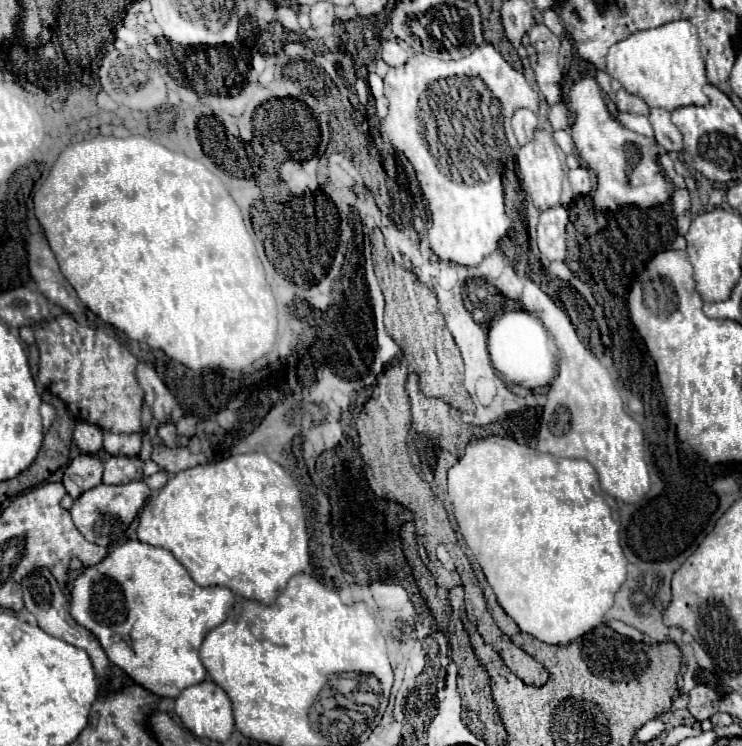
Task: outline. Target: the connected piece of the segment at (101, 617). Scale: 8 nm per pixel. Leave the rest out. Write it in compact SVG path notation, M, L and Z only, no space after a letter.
M128 540L76 578L70 614L98 638L108 660L138 686L176 700L184 688L206 678L206 668L198 658L200 644L210 628L226 620L232 606L234 594L228 588L196 586L168 550Z

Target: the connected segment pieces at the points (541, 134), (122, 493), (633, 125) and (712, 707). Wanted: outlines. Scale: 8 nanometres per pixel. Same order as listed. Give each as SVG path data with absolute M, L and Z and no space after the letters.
M544 128L536 130L530 144L520 146L520 150L516 154L516 162L518 162L518 170L520 170L520 184L526 190L526 194L530 194L534 206L538 210L546 210L550 206L556 206L560 202L564 170L562 170L562 154L558 150L558 144L554 142L552 132L548 132Z
M142 480L118 484L118 486L98 484L98 486L82 492L80 498L74 500L70 514L72 514L76 528L82 532L82 536L88 542L94 542L98 546L114 546L114 544L120 544L126 540L126 530L128 530L130 522L138 516L138 512L144 506L148 496L150 496L150 488Z
M620 112L616 116L616 120L620 124L624 124L628 130L634 130L634 132L640 132L642 136L650 136L654 140L654 130L648 122L646 116L640 116L640 114L630 114L630 112Z
M698 684L690 690L690 714L696 718L696 724L702 724L718 712L718 700L720 696L704 684Z

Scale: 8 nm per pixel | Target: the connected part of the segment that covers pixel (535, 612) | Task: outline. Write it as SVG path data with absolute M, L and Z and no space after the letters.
M488 436L488 438L480 438L480 440L472 440L466 446L464 456L458 460L456 466L452 466L448 470L448 490L450 490L450 500L454 506L454 518L458 522L458 528L464 536L466 546L472 550L476 562L480 564L488 584L492 586L498 604L504 608L504 612L518 624L518 628L546 644L570 644L576 638L580 638L582 634L590 632L592 628L596 628L604 614L612 608L614 604L614 596L618 592L618 588L624 584L626 580L626 556L620 548L620 538L618 538L618 530L620 530L620 520L618 520L618 504L612 496L608 496L606 492L602 492L600 484L598 484L598 474L594 470L594 466L586 460L570 460L570 458L558 458L552 454L542 454L530 446L522 446L512 438L500 438L500 436Z

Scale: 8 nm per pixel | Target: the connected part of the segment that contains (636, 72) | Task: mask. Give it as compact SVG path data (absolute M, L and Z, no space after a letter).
M688 20L668 22L652 30L640 30L626 40L616 42L608 52L608 74L616 78L628 92L640 96L650 108L664 108L668 112L682 106L706 106L704 94L706 68L700 52L698 32Z

